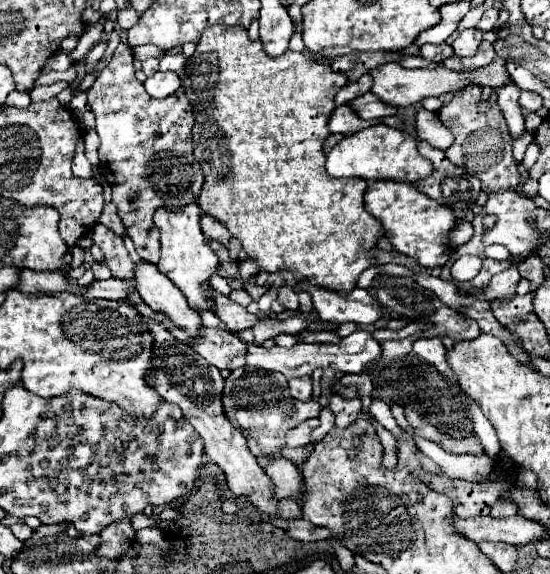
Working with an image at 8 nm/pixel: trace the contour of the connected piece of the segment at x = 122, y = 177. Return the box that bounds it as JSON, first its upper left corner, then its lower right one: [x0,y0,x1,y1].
[87,42,203,264]

